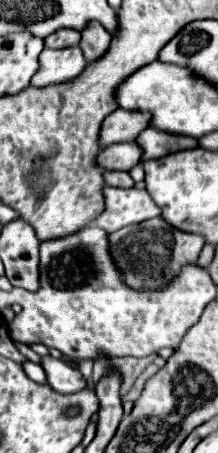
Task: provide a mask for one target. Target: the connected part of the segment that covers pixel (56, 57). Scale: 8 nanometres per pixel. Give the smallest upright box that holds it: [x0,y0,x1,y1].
[32,47,86,87]

